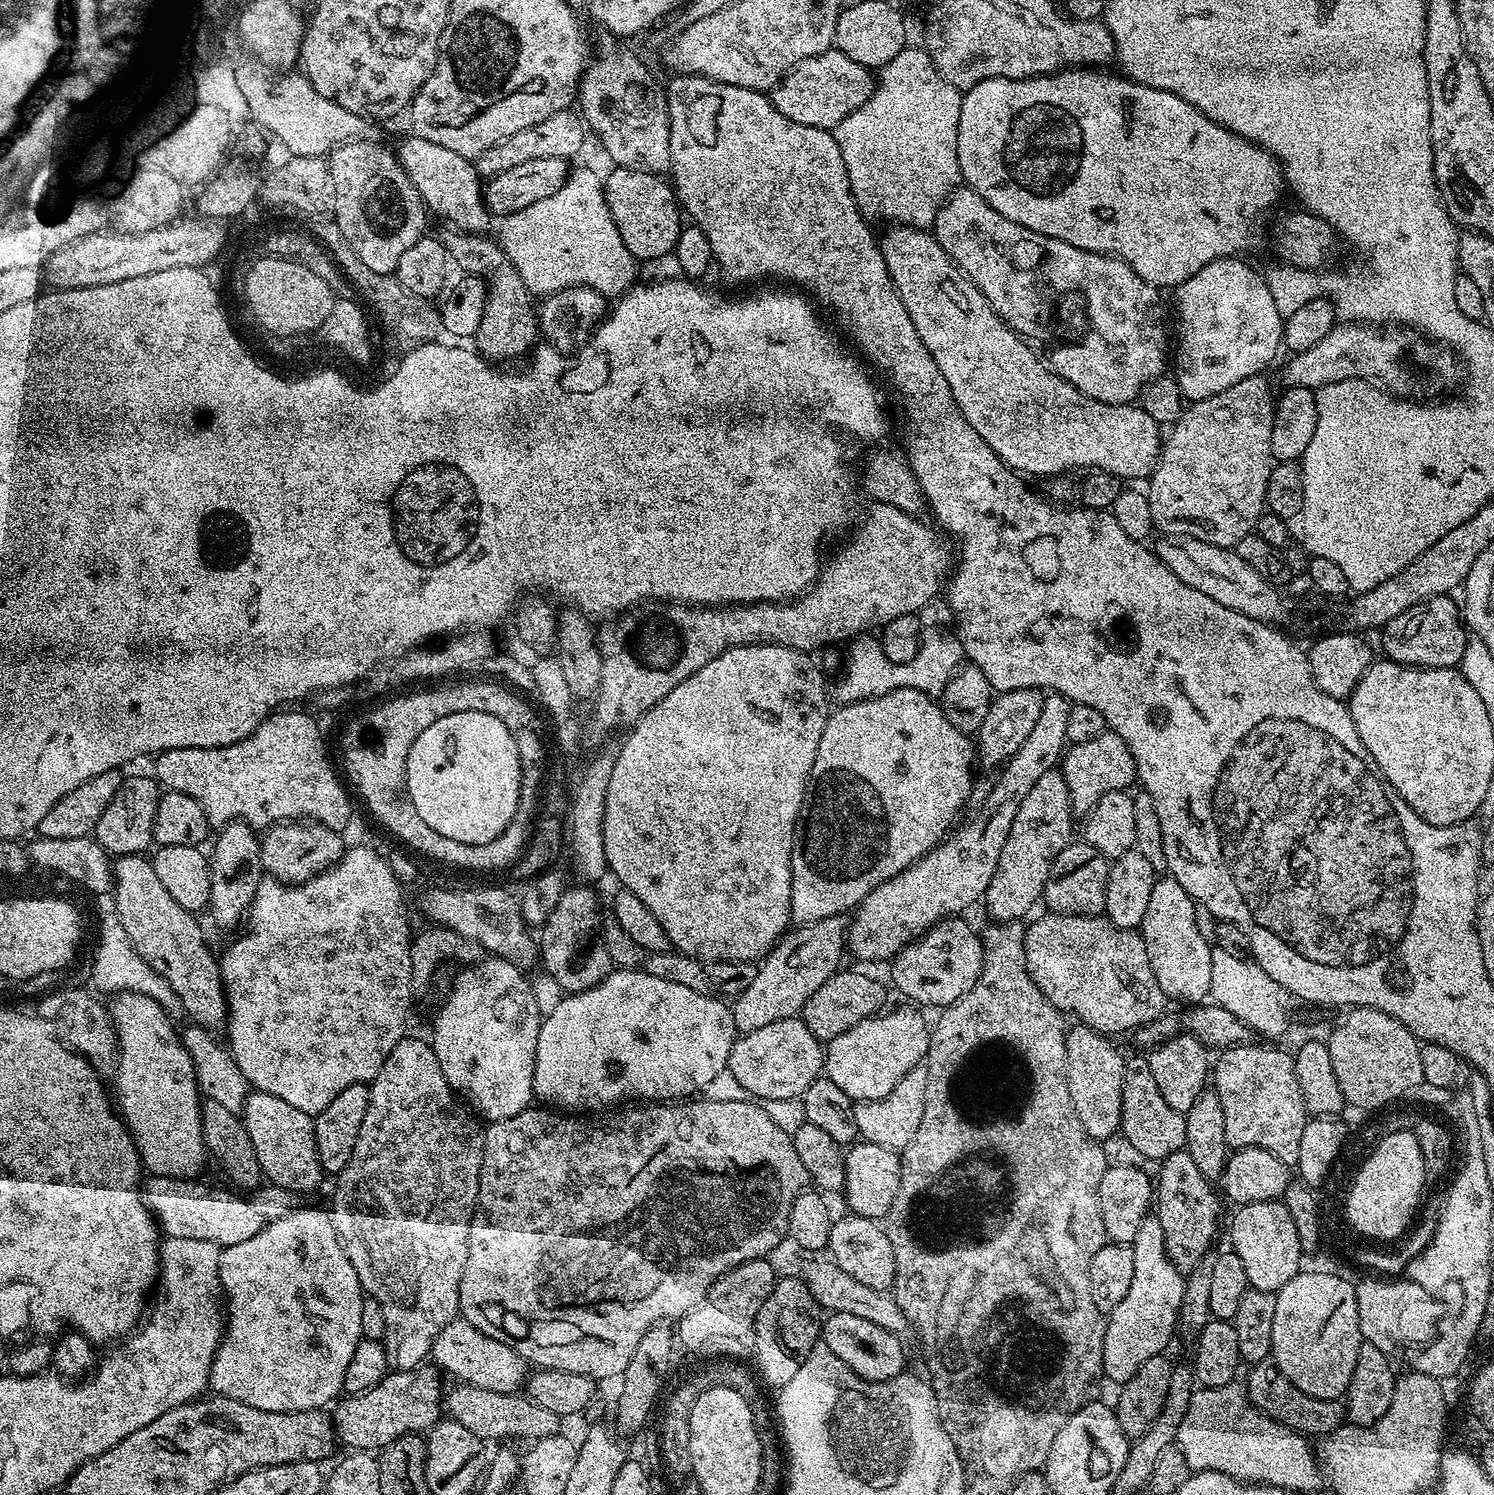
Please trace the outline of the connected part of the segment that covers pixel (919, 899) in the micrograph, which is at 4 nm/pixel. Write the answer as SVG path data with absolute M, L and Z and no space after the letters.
M1045 695L1042 714L1038 714L1032 733L1003 765L1001 780L987 800L972 812L973 816L909 868L903 868L897 876L870 890L864 901L856 905L846 937L846 948L851 955L853 952L860 960L891 961L905 946L924 936L940 920L963 913L963 908L970 907L975 900L977 903L983 897L990 886L990 878L994 876L1002 846L1006 846L1010 826L1014 826L1018 806L1022 806L1034 782L1061 763L1068 744L1066 717L1071 709L1072 704L1064 696Z

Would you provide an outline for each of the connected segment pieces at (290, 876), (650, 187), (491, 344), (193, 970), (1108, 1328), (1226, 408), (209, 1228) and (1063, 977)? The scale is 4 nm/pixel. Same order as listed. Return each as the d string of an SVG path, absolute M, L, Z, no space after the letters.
M285 822L274 824L260 836L260 867L273 880L305 884L310 878L332 868L346 851L345 837L318 822Z
M613 167L611 171L609 176L603 177L606 206L610 206L614 226L618 226L622 242L626 242L626 250L630 250L630 254L638 262L660 260L667 252L668 255L675 253L682 227L682 209L673 185L663 175L655 172L617 167Z
M448 230L442 248L451 263L461 268L461 273L478 276L488 285L488 297L482 322L478 322L474 348L493 365L504 366L507 360L516 360L524 355L527 357L533 351L538 340L538 314L534 309L534 297L522 282L518 270L514 270L510 258L490 237L488 234Z
M147 855L121 856L114 864L114 912L122 920L127 937L133 943L134 950L141 955L157 974L170 984L170 989L179 1000L179 1007L185 1008L192 1015L191 1019L205 1028L220 1030L228 1019L228 993L224 990L224 980L220 977L220 961L217 953L208 949L208 940L200 929L200 924L193 913L186 911L174 898L170 898L166 886L154 874L154 866Z
M1155 1214L1145 1215L1140 1221L1131 1246L1134 1250L1134 1276L1130 1290L1126 1298L1107 1313L1104 1326L1104 1376L1117 1382L1129 1380L1146 1358L1154 1358L1165 1351L1164 1347L1172 1340L1172 1331L1178 1328L1180 1307L1184 1302L1185 1277L1166 1254L1162 1222Z
M1261 374L1242 378L1242 382L1234 382L1234 386L1222 390L1222 394L1191 401L1171 425L1169 432L1172 433L1169 436L1167 433L1156 468L1146 480L1146 495L1157 533L1164 532L1160 534L1168 538L1189 538L1210 542L1219 548L1235 549L1236 544L1255 529L1258 518L1266 511L1266 482L1270 482L1274 463L1270 434L1274 434L1277 397L1274 392L1272 396L1266 377Z
M154 1175L143 1181L144 1205L151 1210L161 1233L167 1238L198 1238L198 1242L214 1242L221 1249L226 1249L254 1238L254 1234L266 1227L264 1216L258 1214L247 1195L196 1183L200 1182L190 1178Z
M1051 910L1045 913L1045 916L1038 917L1032 925L1029 923L1025 927L1026 966L1038 990L1061 1014L1073 1012L1081 1025L1105 1034L1131 1033L1165 1015L1166 997L1162 986L1158 986L1158 978L1154 978L1150 954L1146 954L1146 942L1137 929L1114 926L1114 922L1104 914L1071 916Z

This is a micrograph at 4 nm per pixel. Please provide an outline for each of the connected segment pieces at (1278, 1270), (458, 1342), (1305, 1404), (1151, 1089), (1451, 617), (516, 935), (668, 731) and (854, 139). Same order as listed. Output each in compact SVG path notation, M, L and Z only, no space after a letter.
M1279 1199L1241 1204L1235 1211L1232 1216L1230 1248L1238 1254L1238 1259L1246 1270L1249 1288L1257 1288L1263 1292L1279 1292L1302 1268L1300 1239L1298 1230L1294 1227L1294 1218L1290 1218L1290 1210L1286 1210L1283 1199Z
M463 1318L451 1320L440 1331L432 1347L431 1359L445 1373L448 1371L457 1376L457 1381L495 1392L515 1393L519 1389L516 1387L525 1383L530 1372L528 1361L520 1357L513 1348L498 1342L498 1338L490 1338L490 1334L482 1334L482 1330L470 1326L470 1322Z
M1271 1359L1253 1364L1247 1371L1246 1391L1248 1401L1259 1412L1264 1412L1272 1420L1277 1420L1282 1426L1299 1432L1302 1436L1319 1438L1330 1435L1331 1432L1338 1430L1345 1423L1346 1408L1340 1400L1314 1398L1310 1394L1298 1390L1298 1386L1294 1386L1294 1382L1290 1382L1285 1376L1274 1374L1274 1365Z
M1143 1055L1136 1056L1133 1060L1131 1057L1124 1065L1122 1118L1120 1119L1120 1131L1126 1138L1130 1138L1130 1143L1141 1154L1146 1154L1146 1158L1162 1161L1185 1147L1187 1140L1184 1117L1185 1113L1173 1110L1166 1103L1166 1098L1162 1098L1147 1059Z
M1451 595L1446 596L1435 596L1430 598L1426 602L1418 602L1418 606L1410 606L1410 610L1406 610L1402 614L1398 614L1398 618L1390 618L1390 622L1384 625L1382 631L1379 633L1380 644L1384 647L1383 655L1387 659L1392 660L1395 664L1409 664L1411 668L1456 668L1459 665L1462 654L1466 650L1466 642L1470 639L1470 633L1462 619L1462 608L1459 603L1456 604L1452 601Z
M477 884L470 890L438 890L427 887L420 898L423 912L439 927L454 931L465 941L472 940L487 950L489 955L504 958L527 968L539 961L539 943L530 936L528 925L520 912L519 899L498 886Z
M744 644L741 648L728 648L721 656L715 656L706 666L702 666L702 670L698 670L690 678L686 678L686 682L674 686L674 690L670 690L670 694L666 694L666 698L662 698L662 702L658 702L646 715L641 716L635 724L631 725L630 731L627 733L629 736L622 740L618 760L614 765L614 772L611 775L610 786L606 793L606 810L602 837L605 843L607 871L612 876L614 874L620 879L619 887L623 891L634 894L634 898L638 898L638 902L642 902L642 906L646 906L646 910L650 910L650 914L654 914L654 918L658 918L659 924L662 925L662 930L666 930L666 934L670 938L672 948L677 952L683 952L685 956L695 956L704 962L711 962L713 960L759 962L771 952L777 940L785 932L789 931L790 921L792 920L792 911L790 910L792 838L796 835L796 826L802 815L804 791L808 789L808 779L812 777L814 758L818 754L818 742L822 738L822 730L826 730L826 722L830 715L830 707L828 708L828 696L830 700L830 692L829 689L828 692L824 689L823 674L825 675L825 673L822 671L821 665L817 661L816 665L812 659L813 657L807 652L799 652L793 648L778 646L777 644Z
M905 46L875 77L876 89L854 114L847 116L834 130L842 162L846 162L848 187L865 217L892 220L893 225L905 228L931 229L945 199L961 183L958 166L958 118L961 89L955 88L934 66L923 47Z

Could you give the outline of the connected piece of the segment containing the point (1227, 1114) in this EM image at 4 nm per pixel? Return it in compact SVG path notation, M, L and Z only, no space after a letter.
M1249 1042L1247 1044L1238 1044L1235 1048L1225 1048L1219 1053L1220 1056L1215 1057L1214 1067L1210 1072L1210 1084L1217 1094L1218 1101L1222 1104L1222 1113L1225 1119L1225 1142L1229 1149L1235 1150L1238 1148L1261 1148L1262 1150L1270 1150L1270 1154L1274 1154L1274 1158L1282 1158L1282 1162L1286 1162L1290 1166L1295 1166L1298 1162L1298 1142L1302 1142L1302 1130L1306 1121L1309 1119L1309 1114L1304 1108L1302 1102L1302 1090L1298 1086L1298 1078L1294 1070L1294 1056L1291 1051L1283 1052L1280 1048L1267 1048L1264 1044L1255 1044Z

